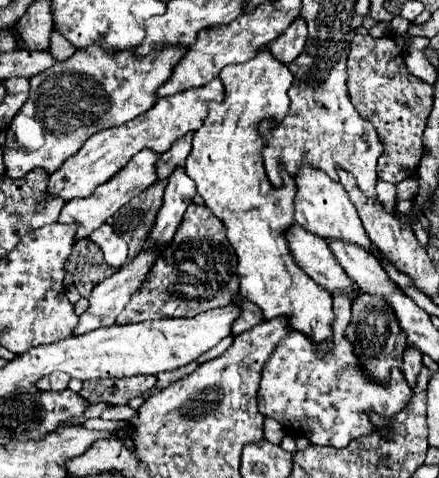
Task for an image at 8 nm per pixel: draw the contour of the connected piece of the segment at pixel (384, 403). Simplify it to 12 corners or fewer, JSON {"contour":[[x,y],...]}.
{"contour":[[334,298],[334,350],[302,332],[278,342],[258,410],[312,444],[346,448],[396,416],[412,390],[360,368]]}

